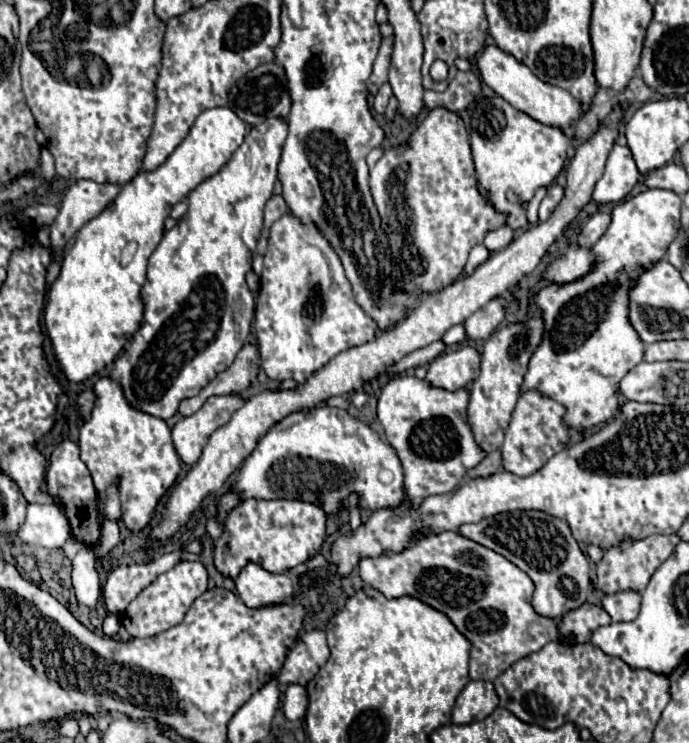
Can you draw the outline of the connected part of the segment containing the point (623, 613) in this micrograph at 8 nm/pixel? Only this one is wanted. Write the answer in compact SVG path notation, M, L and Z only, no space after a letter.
M634 590L604 594L602 608L612 616L614 622L630 622L640 612L640 594Z

